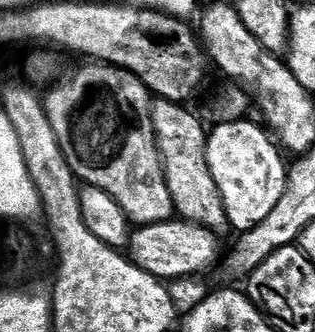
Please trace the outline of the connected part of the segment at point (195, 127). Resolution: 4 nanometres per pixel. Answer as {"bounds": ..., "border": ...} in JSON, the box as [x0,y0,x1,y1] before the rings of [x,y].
{"bounds":[152,99,228,231],"border":[[[156,99],[152,102],[152,126],[160,148],[160,162],[164,165],[166,183],[170,187],[173,210],[183,220],[205,225],[213,231],[220,231],[228,225],[226,207],[210,175],[208,166],[208,133],[205,122],[192,113],[181,102]]]}

